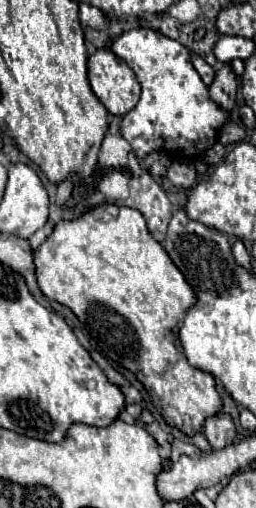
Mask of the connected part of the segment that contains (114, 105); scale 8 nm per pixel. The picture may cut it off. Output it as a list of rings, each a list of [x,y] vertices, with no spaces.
[[[97,49],[89,57],[87,69],[93,93],[111,115],[123,115],[137,105],[141,85],[129,65],[111,49]]]

